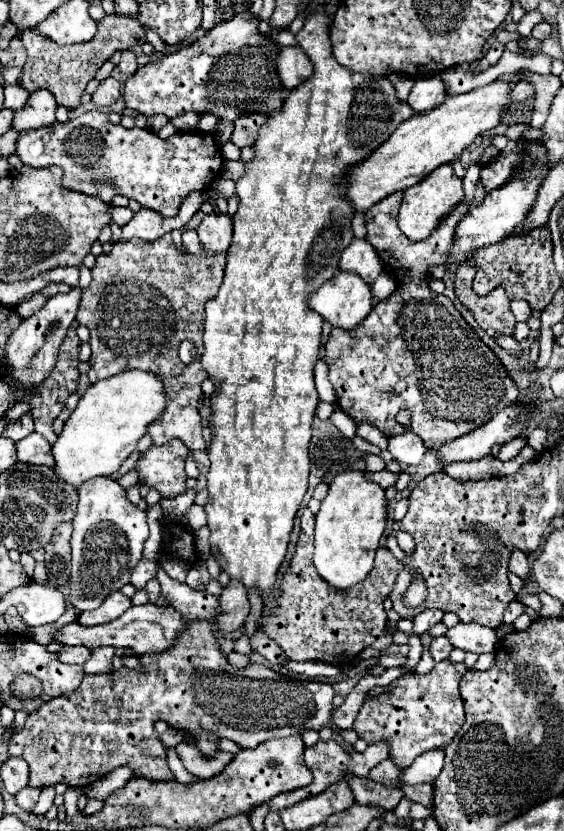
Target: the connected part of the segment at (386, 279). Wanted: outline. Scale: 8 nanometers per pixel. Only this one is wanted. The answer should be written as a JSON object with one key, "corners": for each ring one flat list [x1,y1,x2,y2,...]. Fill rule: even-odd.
{"corners":[[382,272,382,274,376,278,376,282,372,284,372,292,374,292,374,296,376,296,378,300,384,300,384,298,392,292,392,274]]}

